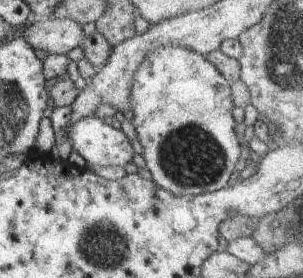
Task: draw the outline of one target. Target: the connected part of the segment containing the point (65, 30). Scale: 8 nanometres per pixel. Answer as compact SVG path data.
M54 16L24 26L20 35L24 36L33 49L40 48L48 54L56 55L66 55L67 52L81 46L84 39L83 25L74 20Z

